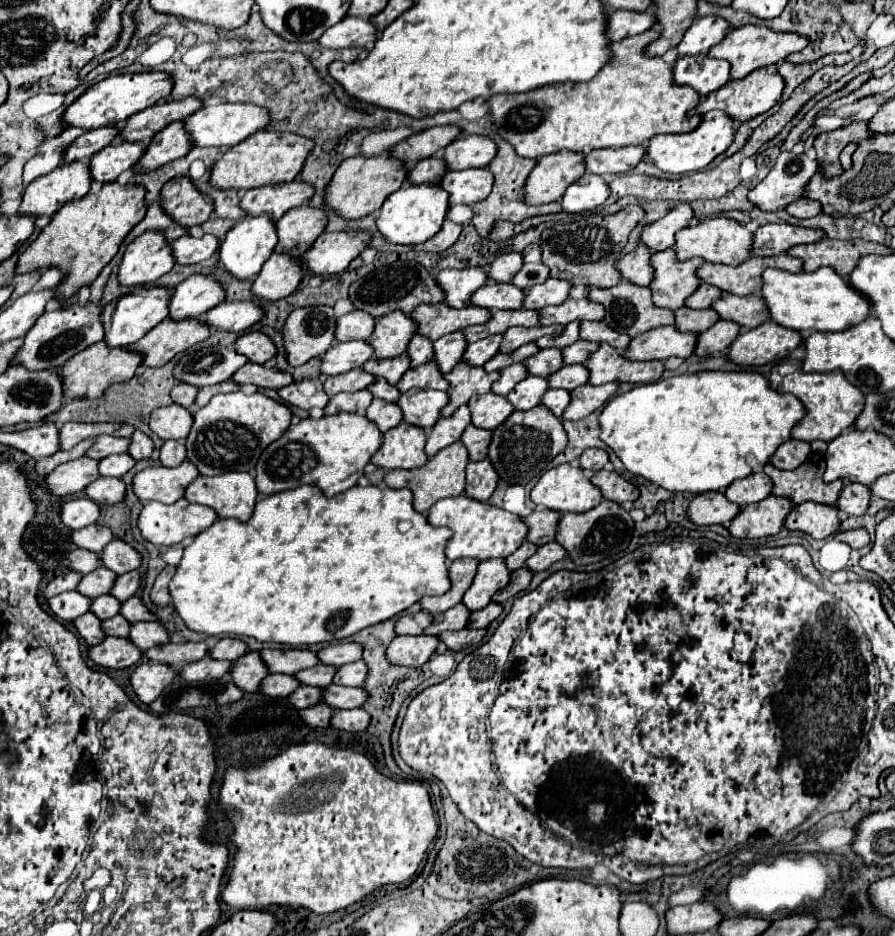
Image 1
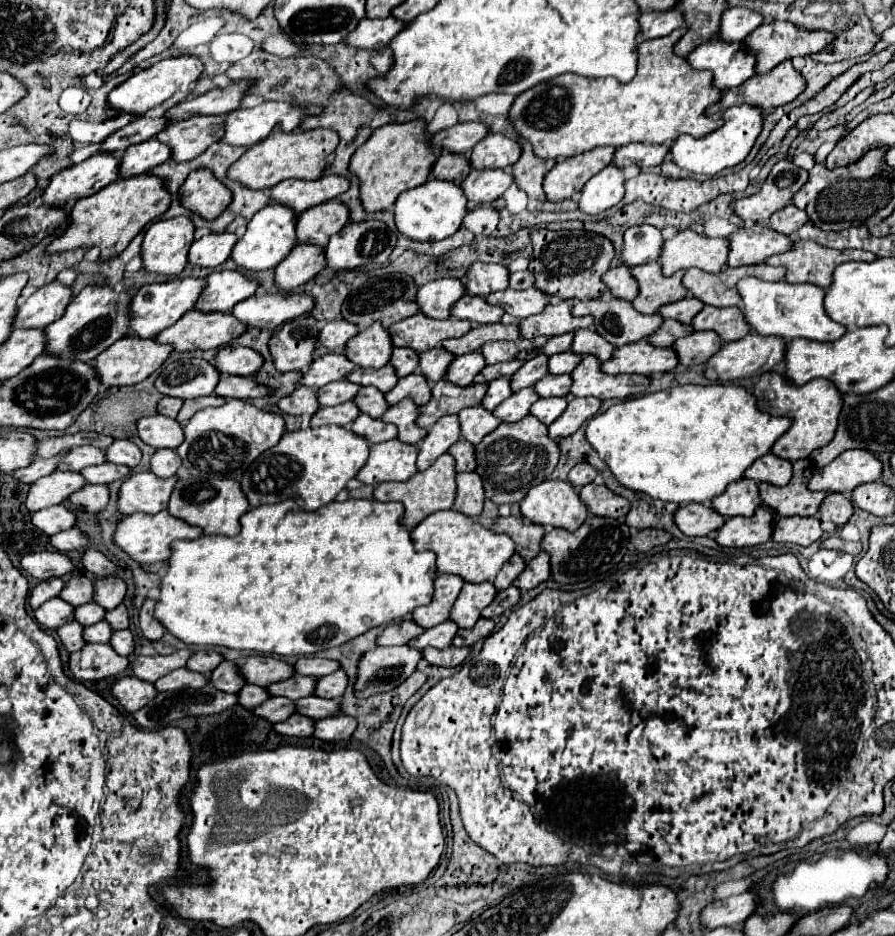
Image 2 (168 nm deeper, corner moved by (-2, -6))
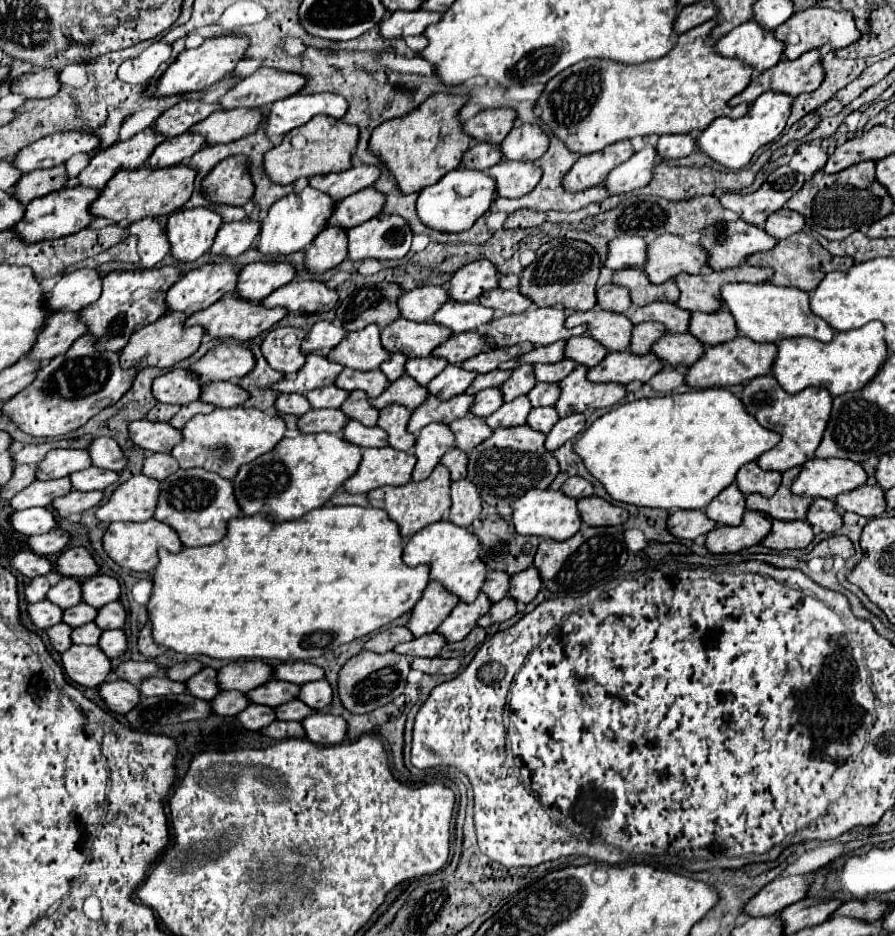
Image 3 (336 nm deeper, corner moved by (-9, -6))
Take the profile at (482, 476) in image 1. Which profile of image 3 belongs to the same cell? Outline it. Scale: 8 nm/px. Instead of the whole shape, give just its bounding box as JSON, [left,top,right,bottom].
[450,481,482,527]

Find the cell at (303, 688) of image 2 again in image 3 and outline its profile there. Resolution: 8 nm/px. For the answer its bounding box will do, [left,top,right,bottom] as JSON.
[246,679,300,707]

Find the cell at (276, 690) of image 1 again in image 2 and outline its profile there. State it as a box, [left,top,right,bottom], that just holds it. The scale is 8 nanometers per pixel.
[239,685,271,709]

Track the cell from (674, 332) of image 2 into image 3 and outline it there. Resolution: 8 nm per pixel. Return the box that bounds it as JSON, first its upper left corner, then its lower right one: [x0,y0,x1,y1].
[630,323,666,355]

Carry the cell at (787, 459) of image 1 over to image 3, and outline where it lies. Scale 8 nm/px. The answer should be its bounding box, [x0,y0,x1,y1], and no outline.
[736,461,782,497]

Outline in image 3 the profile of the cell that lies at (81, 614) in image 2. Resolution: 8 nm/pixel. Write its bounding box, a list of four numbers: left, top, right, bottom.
[62,603,98,629]

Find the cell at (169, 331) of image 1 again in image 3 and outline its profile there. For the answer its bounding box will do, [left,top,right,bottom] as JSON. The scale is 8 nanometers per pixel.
[186,293,288,341]

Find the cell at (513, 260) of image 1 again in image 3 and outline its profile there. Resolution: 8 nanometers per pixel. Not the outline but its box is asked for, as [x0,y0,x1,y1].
[448,259,498,303]

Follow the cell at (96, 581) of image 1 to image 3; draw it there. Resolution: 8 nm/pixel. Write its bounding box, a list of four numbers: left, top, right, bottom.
[46,579,82,609]

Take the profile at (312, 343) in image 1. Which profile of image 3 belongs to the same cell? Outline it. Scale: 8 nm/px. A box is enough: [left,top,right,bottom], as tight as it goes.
[262,327,306,375]

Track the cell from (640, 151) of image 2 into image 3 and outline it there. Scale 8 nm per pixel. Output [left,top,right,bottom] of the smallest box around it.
[658,135,696,159]

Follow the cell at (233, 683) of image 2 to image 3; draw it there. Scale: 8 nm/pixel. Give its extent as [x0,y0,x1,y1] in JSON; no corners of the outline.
[186,667,220,699]

